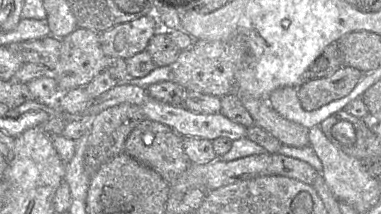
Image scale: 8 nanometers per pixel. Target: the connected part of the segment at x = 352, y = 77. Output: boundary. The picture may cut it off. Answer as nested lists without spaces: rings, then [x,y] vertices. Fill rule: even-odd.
[[[341,66],[330,76],[302,83],[298,87],[298,97],[302,108],[306,111],[315,111],[346,97],[363,75],[363,72],[354,67]]]

